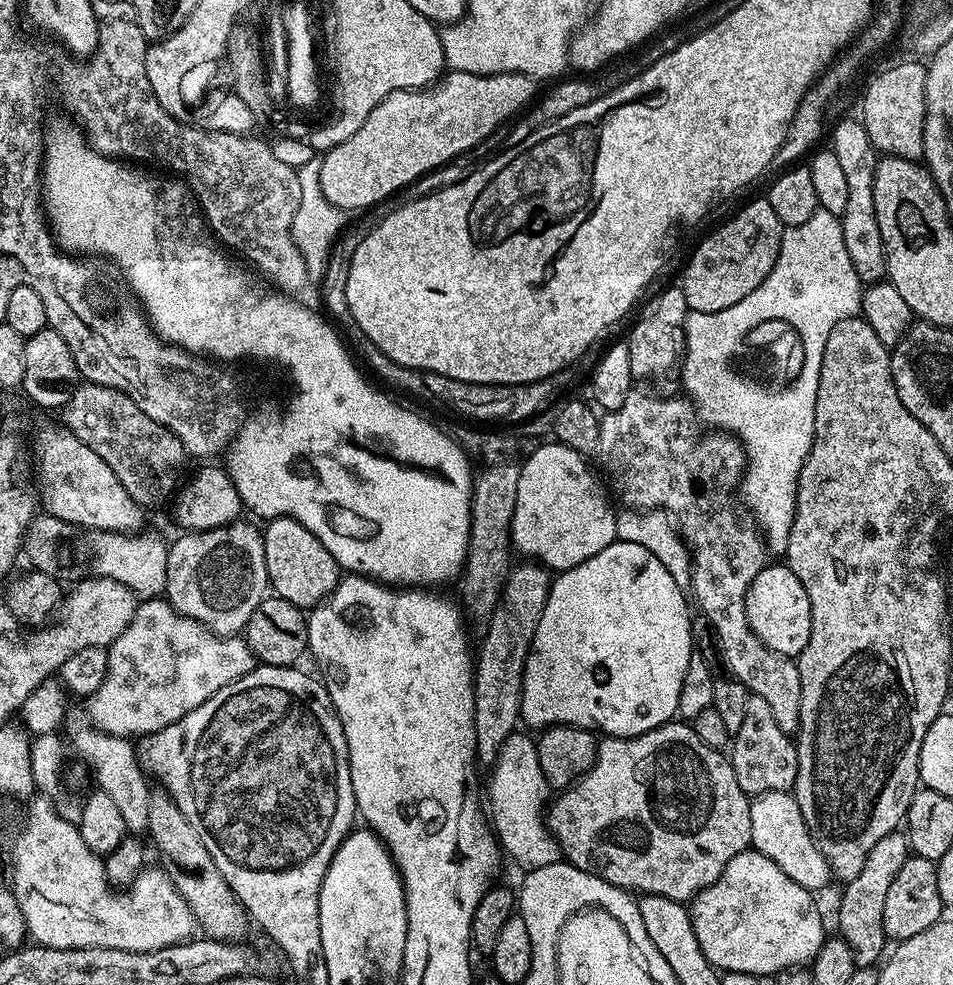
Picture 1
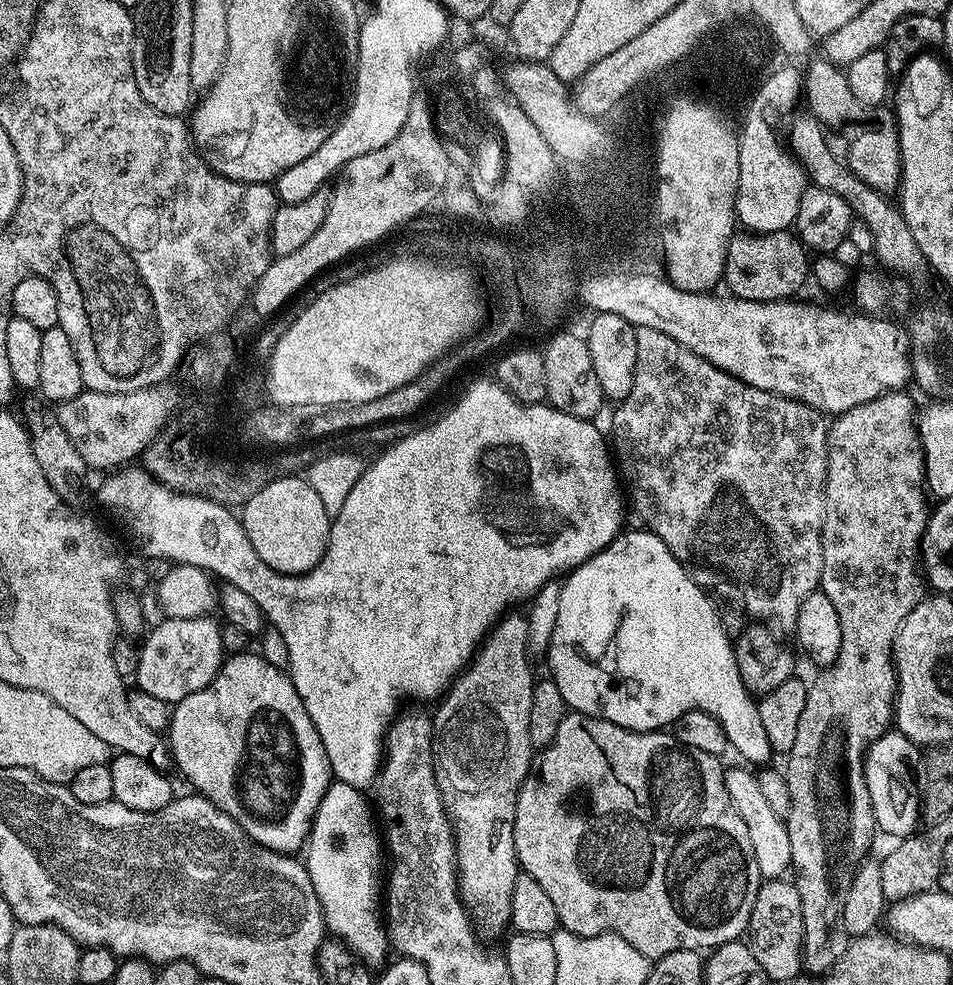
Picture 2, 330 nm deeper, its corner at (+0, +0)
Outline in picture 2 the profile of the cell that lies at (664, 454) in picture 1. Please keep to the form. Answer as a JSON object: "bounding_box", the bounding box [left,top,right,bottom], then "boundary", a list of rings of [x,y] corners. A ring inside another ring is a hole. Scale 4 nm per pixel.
{"bounding_box":[610,328,830,629],"boundary":[[[637,328],[636,341],[638,342],[638,362],[634,370],[634,386],[630,386],[630,394],[626,394],[626,398],[615,405],[616,413],[612,416],[612,436],[610,432],[610,448],[614,453],[614,464],[618,469],[619,479],[626,489],[631,507],[633,504],[637,514],[648,523],[645,524],[647,531],[662,538],[662,542],[666,542],[670,554],[678,558],[686,574],[699,588],[711,590],[717,597],[721,596],[721,601],[735,604],[744,611],[745,617],[753,621],[775,626],[777,629],[791,629],[796,623],[796,615],[802,602],[820,587],[824,483],[828,473],[828,429],[830,427],[825,413],[811,408],[808,404],[803,404],[801,400],[791,400],[785,396],[775,396],[766,390],[758,390],[718,370],[718,366],[706,362],[706,358],[686,350],[686,346],[674,342],[674,338],[658,330]]]}

